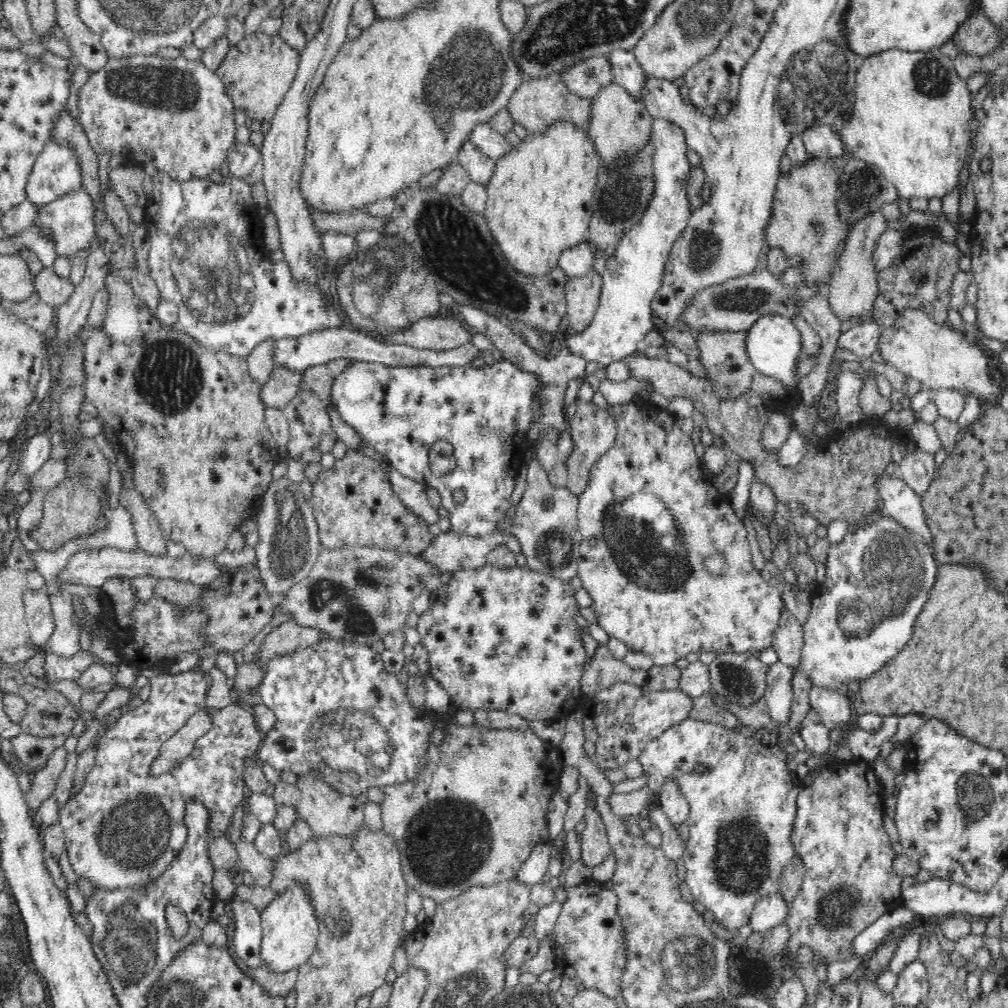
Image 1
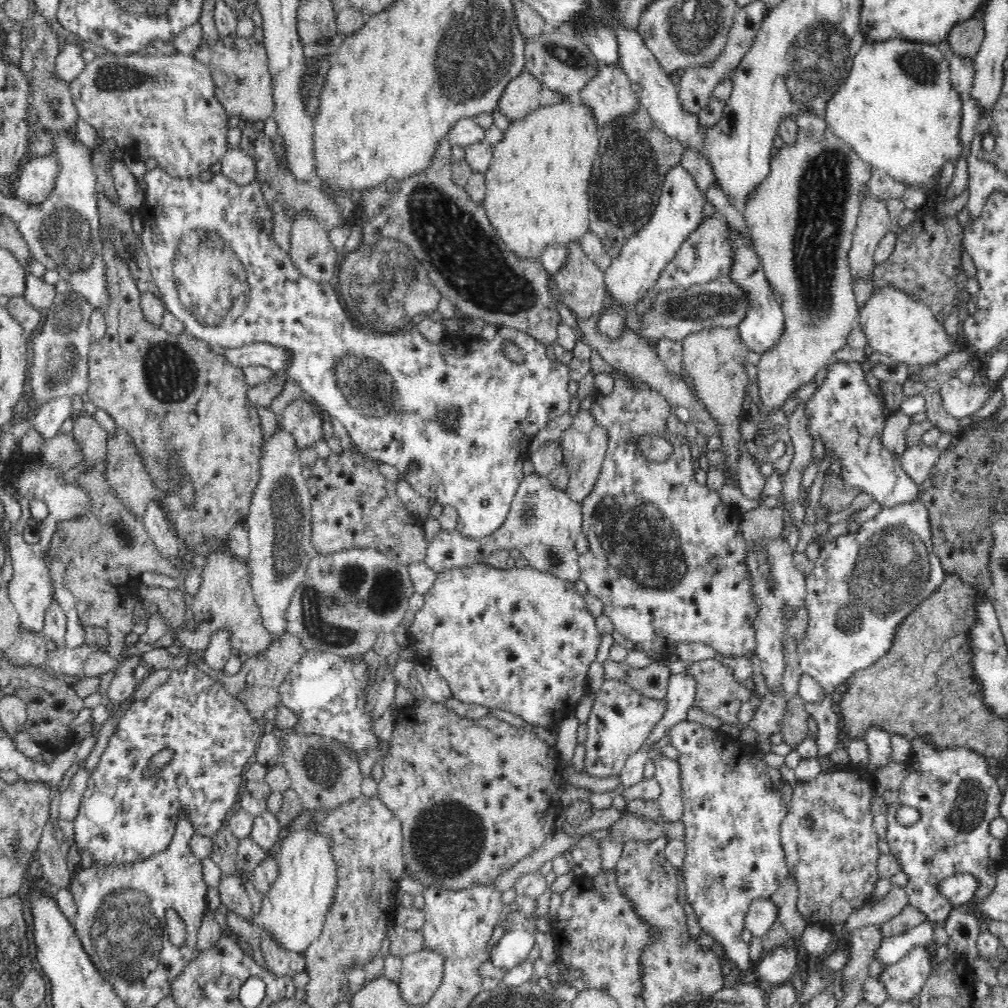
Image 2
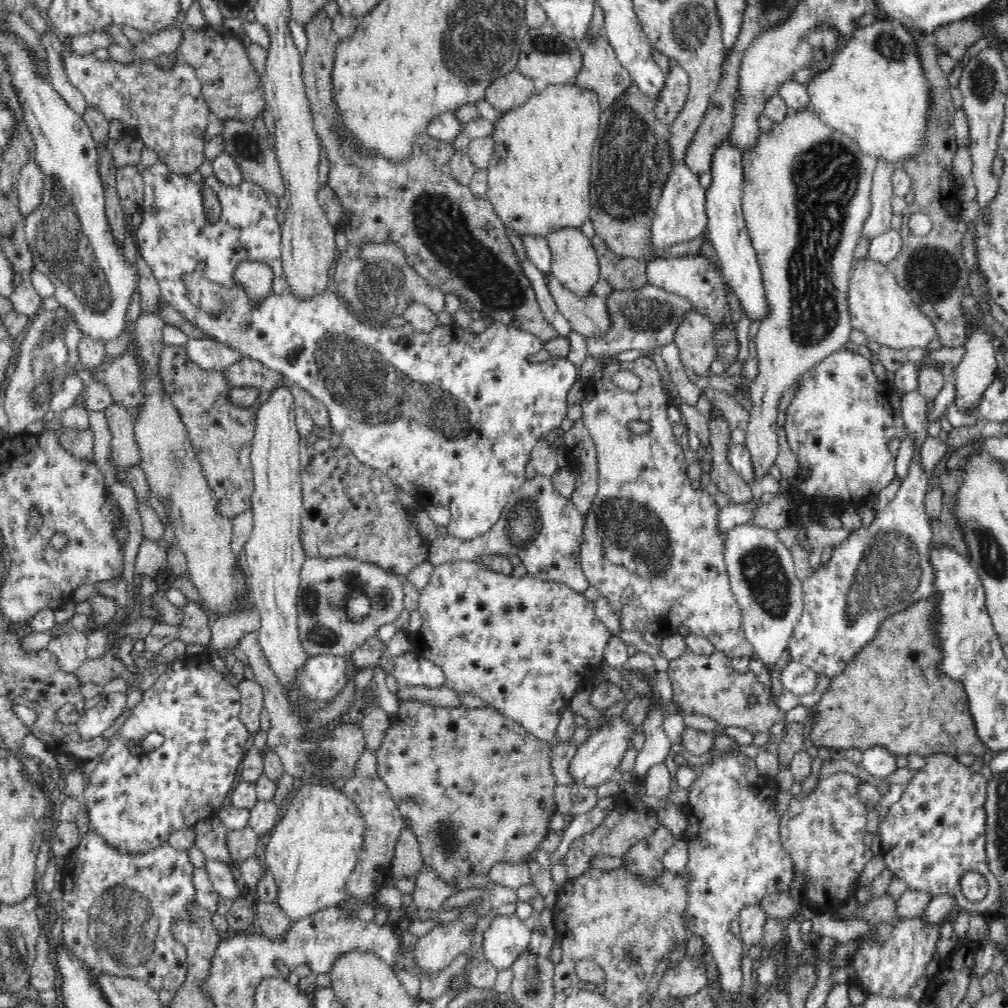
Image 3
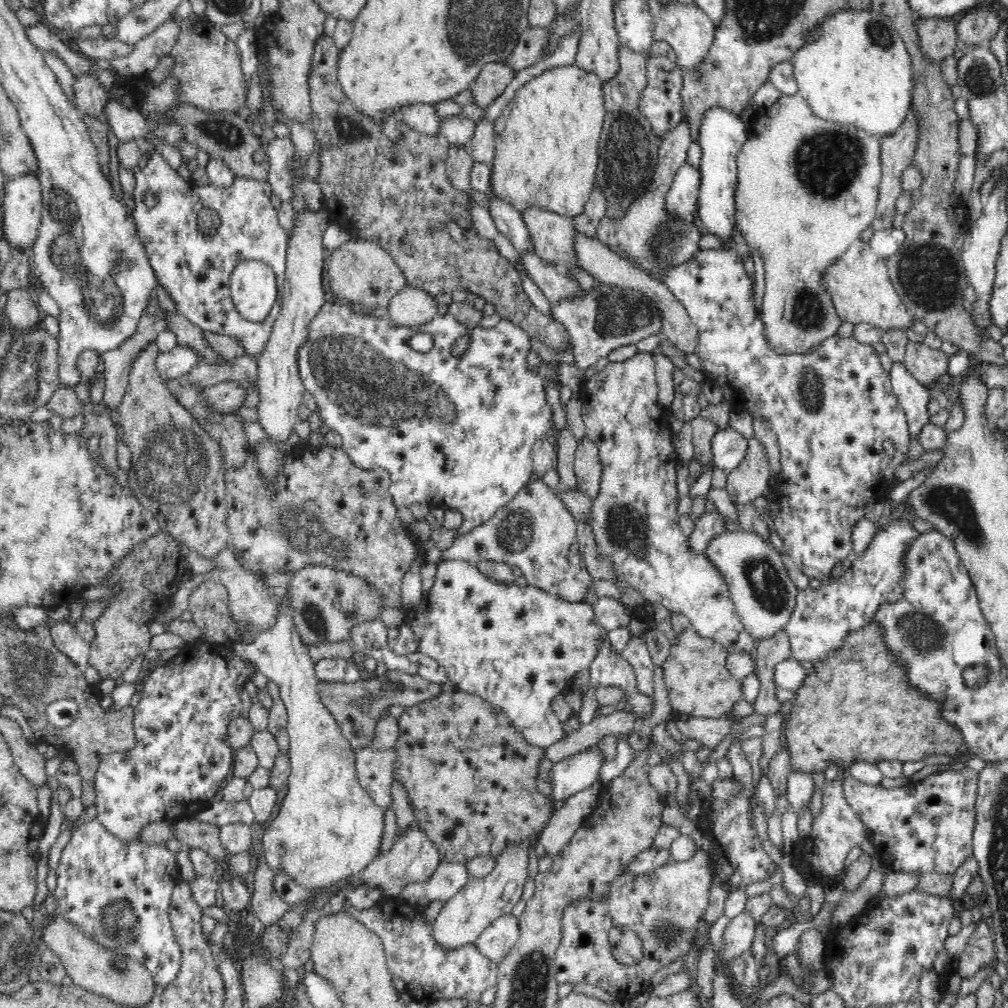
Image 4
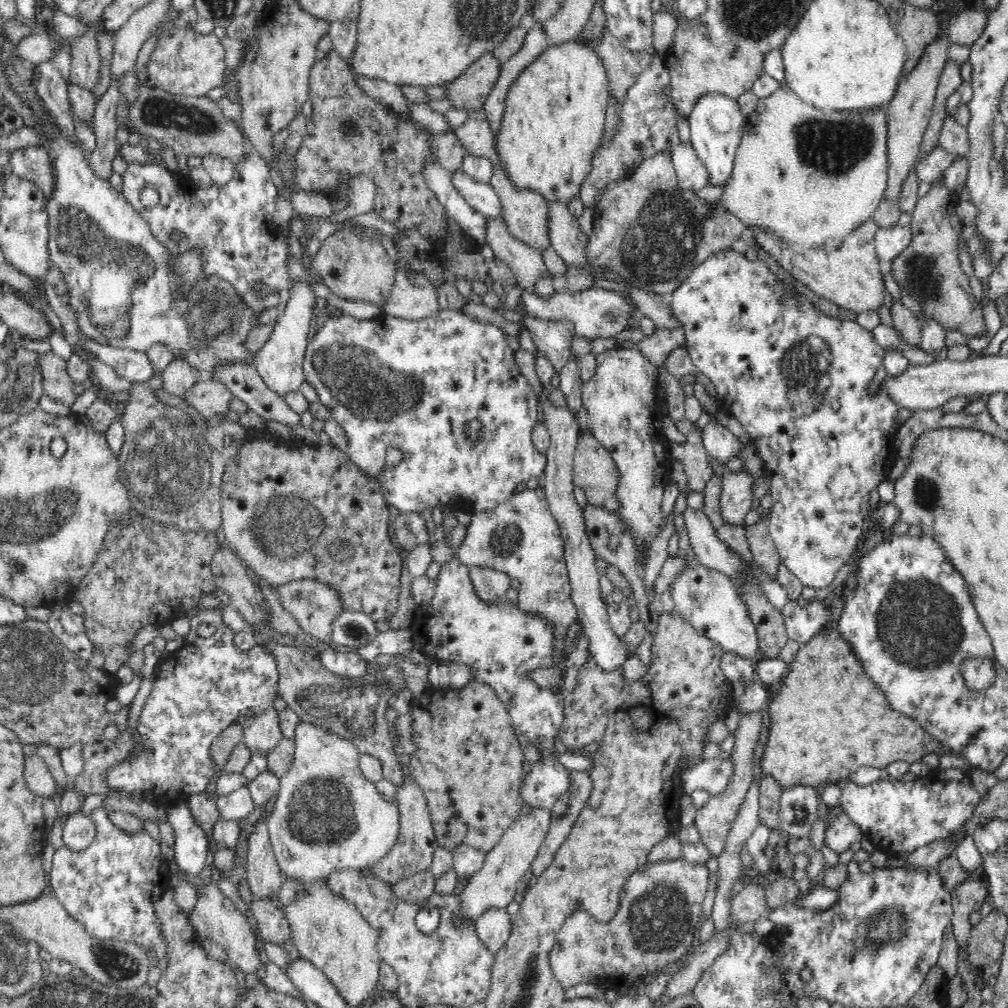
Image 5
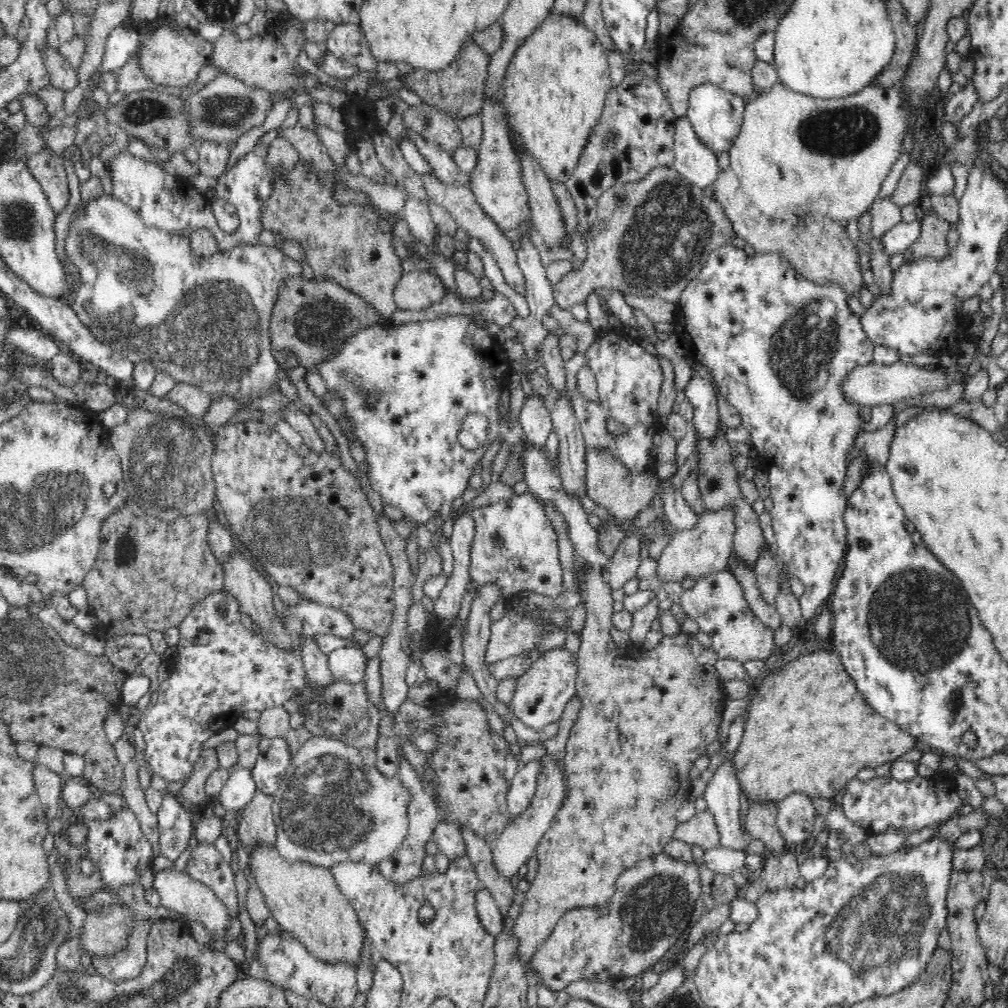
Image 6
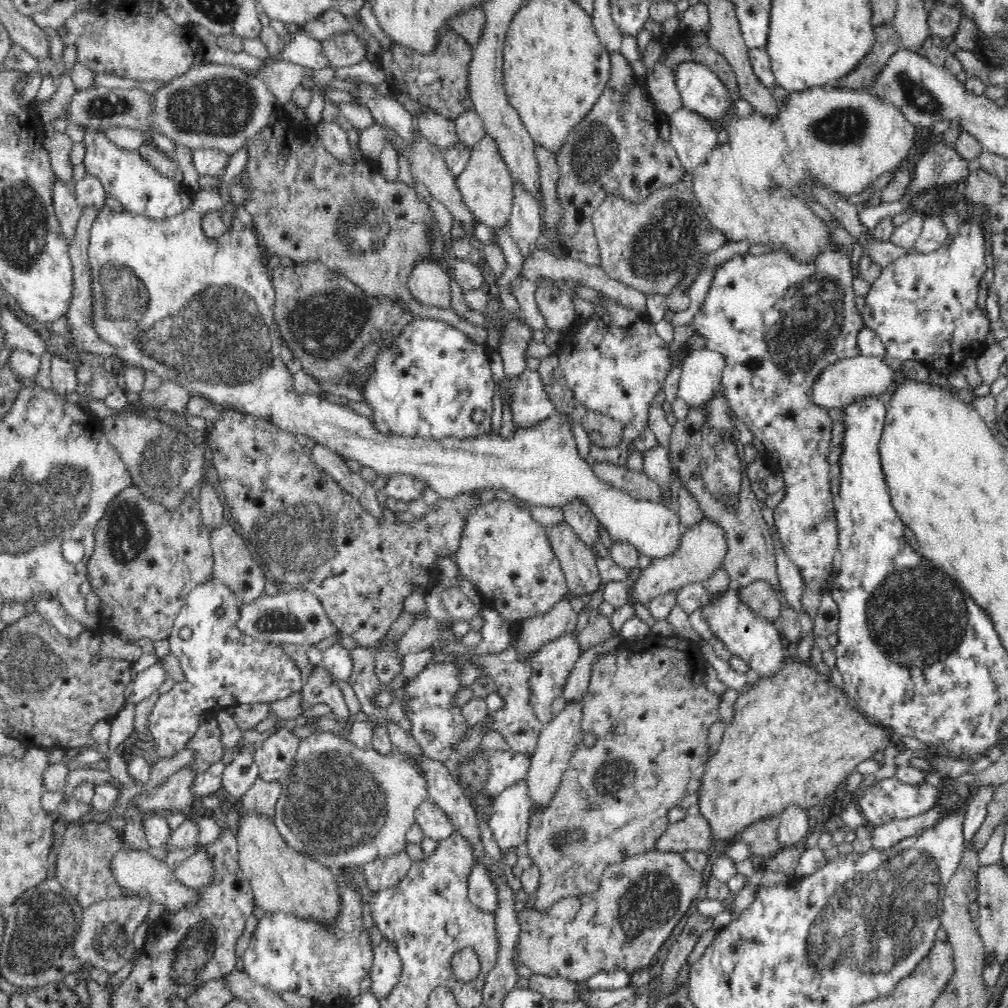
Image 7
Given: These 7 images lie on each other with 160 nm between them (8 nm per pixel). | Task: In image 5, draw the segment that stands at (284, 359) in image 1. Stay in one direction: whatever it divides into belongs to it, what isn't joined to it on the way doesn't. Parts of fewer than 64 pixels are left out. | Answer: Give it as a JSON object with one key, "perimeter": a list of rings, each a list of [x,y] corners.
{"perimeter":[[[83,334],[81,335],[86,350],[91,352],[92,356],[97,358],[101,363],[111,366],[120,376],[136,383],[146,383],[147,380],[154,377],[153,364],[151,364],[151,361],[147,358],[145,353],[136,352],[130,349],[116,349],[109,345],[102,346],[100,343],[91,340],[91,338],[83,338]]]}

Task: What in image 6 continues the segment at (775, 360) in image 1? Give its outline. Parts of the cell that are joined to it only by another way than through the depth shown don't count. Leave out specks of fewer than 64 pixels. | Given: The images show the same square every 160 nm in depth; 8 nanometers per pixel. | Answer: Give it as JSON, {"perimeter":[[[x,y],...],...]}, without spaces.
{"perimeter":[[[702,84],[688,94],[687,117],[696,136],[716,154],[729,152],[740,132],[745,104],[742,97],[712,84]]]}

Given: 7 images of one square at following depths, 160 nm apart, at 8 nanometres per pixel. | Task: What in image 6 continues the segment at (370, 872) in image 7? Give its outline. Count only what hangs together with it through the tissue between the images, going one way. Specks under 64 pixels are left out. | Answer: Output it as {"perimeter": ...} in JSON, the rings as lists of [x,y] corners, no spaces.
{"perimeter":[[[397,733],[394,741],[396,741],[398,757],[400,757],[400,768],[398,768],[398,774],[396,774],[395,778],[402,782],[402,785],[410,791],[410,806],[408,806],[410,828],[406,839],[402,842],[399,849],[378,864],[378,871],[380,871],[386,879],[395,883],[408,882],[424,871],[422,864],[424,856],[427,855],[425,847],[426,844],[431,841],[433,831],[436,829],[439,818],[437,804],[435,804],[433,796],[425,790],[425,785],[421,777],[416,773],[416,770],[412,767],[412,763],[404,758],[404,753],[402,753],[402,749],[400,749],[400,738],[401,733]]]}

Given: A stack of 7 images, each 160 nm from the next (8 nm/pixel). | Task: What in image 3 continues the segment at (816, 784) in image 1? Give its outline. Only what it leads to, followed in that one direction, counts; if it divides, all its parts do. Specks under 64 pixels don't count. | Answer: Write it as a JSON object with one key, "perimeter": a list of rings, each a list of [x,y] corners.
{"perimeter":[[[838,772],[816,783],[814,792],[800,793],[790,800],[790,806],[781,817],[779,838],[783,850],[790,855],[795,874],[801,874],[804,878],[805,903],[815,910],[834,913],[838,911],[838,906],[856,894],[858,878],[873,856],[871,848],[864,844],[869,808],[859,798],[861,779],[848,772]]]}

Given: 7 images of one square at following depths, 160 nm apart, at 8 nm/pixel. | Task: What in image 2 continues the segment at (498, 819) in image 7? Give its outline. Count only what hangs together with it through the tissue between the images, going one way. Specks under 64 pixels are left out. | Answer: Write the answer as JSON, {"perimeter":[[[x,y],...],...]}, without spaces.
{"perimeter":[[[605,679],[596,698],[587,722],[585,739],[585,768],[587,776],[609,778],[620,776],[630,754],[638,752],[660,718],[666,712],[666,698],[653,699],[642,696],[629,684]]]}

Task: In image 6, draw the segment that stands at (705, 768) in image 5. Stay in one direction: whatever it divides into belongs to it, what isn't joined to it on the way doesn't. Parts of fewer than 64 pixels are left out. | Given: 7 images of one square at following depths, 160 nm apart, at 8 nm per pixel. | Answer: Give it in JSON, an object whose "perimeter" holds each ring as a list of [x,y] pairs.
{"perimeter":[[[740,715],[729,726],[729,735],[725,742],[725,756],[722,766],[714,772],[714,776],[708,781],[703,798],[706,799],[708,811],[714,816],[720,834],[721,847],[745,852],[748,847],[748,836],[742,831],[741,806],[742,793],[735,769],[733,768],[734,750],[740,746],[744,732],[745,716]]]}

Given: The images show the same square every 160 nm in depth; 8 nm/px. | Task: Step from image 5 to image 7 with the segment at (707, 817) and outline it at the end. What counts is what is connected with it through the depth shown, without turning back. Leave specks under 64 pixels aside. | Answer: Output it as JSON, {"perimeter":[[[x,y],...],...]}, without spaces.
{"perimeter":[[[686,816],[682,821],[669,824],[657,841],[656,851],[676,852],[699,851],[708,853],[713,835],[707,820],[700,816]]]}

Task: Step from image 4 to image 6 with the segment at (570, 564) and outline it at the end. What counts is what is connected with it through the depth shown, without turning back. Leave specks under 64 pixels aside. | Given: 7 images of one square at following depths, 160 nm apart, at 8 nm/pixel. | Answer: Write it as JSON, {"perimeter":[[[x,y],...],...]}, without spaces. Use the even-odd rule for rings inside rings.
{"perimeter":[[[527,492],[470,512],[475,522],[475,535],[470,550],[469,577],[478,585],[500,585],[502,601],[516,599],[522,590],[552,598],[564,591],[558,535],[546,518],[543,504]],[[511,609],[501,619],[492,622],[491,635],[484,657],[485,663],[488,665],[508,657],[520,657],[520,654],[526,652],[536,652],[535,656],[538,656],[548,650],[562,648],[566,642],[567,629],[568,624],[564,622],[562,626],[550,626],[548,630],[542,630],[542,625],[538,625],[532,617],[520,615],[518,611]]]}

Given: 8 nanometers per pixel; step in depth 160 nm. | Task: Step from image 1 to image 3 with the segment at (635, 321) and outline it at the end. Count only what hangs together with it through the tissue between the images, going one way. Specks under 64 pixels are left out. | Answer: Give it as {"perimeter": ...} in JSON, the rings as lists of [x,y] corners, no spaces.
{"perimeter":[[[685,164],[673,165],[671,168],[651,226],[650,244],[655,252],[664,252],[666,248],[670,248],[678,242],[684,242],[684,240],[694,240],[705,232],[708,220],[706,193],[698,178],[699,175],[692,172]]]}

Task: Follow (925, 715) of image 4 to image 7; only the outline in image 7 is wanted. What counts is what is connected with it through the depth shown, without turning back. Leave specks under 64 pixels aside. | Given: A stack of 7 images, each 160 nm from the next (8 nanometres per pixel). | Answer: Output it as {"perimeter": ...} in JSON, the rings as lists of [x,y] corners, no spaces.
{"perimeter":[[[788,662],[771,677],[756,678],[748,691],[739,694],[733,706],[734,718],[732,718],[732,722],[726,723],[716,754],[708,758],[705,766],[702,767],[704,774],[702,774],[702,785],[698,790],[700,794],[699,815],[709,823],[713,840],[718,842],[733,841],[736,835],[741,835],[754,822],[758,822],[764,817],[778,817],[788,806],[800,806],[805,811],[814,805],[822,806],[837,790],[841,789],[848,776],[857,769],[860,763],[872,759],[878,750],[883,751],[890,744],[891,734],[884,727],[869,722],[865,713],[860,713],[854,709],[848,701],[847,693],[834,687],[829,679],[829,676],[817,673],[810,664]]]}

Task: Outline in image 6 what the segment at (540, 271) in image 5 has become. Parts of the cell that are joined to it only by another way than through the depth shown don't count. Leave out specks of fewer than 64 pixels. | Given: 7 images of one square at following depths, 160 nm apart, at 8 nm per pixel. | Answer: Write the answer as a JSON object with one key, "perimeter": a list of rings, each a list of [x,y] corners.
{"perimeter":[[[434,172],[422,176],[422,179],[423,187],[432,202],[444,206],[450,216],[456,221],[457,226],[463,228],[468,233],[468,236],[480,240],[486,252],[491,254],[492,258],[496,260],[508,286],[510,286],[512,291],[516,291],[516,293],[524,297],[526,292],[526,280],[523,272],[516,263],[518,260],[516,250],[512,247],[512,242],[504,235],[503,230],[494,222],[494,219],[486,215],[486,211],[482,209],[482,206],[478,205],[478,201],[476,201],[476,197],[474,197],[474,193],[471,192],[470,188],[462,186],[461,184],[442,182],[434,175]]]}

